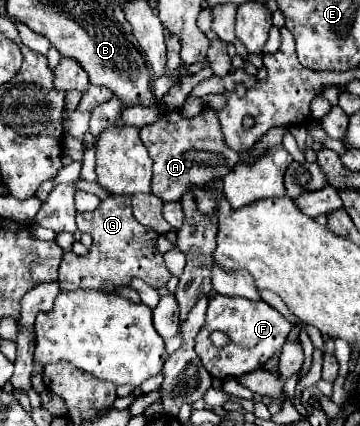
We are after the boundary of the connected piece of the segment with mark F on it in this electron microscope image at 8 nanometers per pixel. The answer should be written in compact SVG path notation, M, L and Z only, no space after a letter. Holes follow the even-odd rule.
M213 295L209 301L205 325L195 337L195 351L205 365L205 369L213 375L223 379L225 375L241 377L247 373L257 371L263 361L267 361L272 355L280 351L291 331L291 323L271 305L265 301L249 301L241 297L225 297L225 295ZM211 331L225 331L231 339L231 343L223 349L215 349L209 341Z

